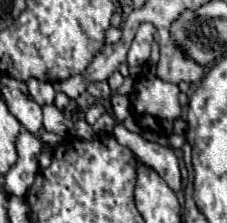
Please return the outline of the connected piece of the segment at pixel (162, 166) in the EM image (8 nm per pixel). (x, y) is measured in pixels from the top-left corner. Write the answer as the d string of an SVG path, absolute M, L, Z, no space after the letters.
M117 124L113 128L113 136L123 146L129 146L145 166L153 168L169 184L171 190L177 192L181 188L179 160L177 160L175 150L171 146L161 146L157 142L145 140L141 134L127 130L123 124Z

